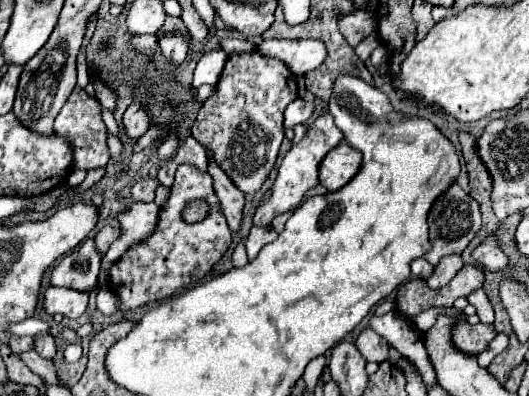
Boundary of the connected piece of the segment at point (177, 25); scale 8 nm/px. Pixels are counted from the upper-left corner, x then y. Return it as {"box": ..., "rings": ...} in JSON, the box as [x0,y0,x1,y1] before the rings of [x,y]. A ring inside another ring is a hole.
{"box":[158,17,188,37],"rings":[[[168,17],[166,23],[164,23],[164,27],[158,31],[158,37],[164,35],[164,33],[168,33],[168,31],[182,31],[184,35],[188,33],[188,31],[186,31],[186,25],[184,25],[182,19],[178,19],[178,17]]]}

